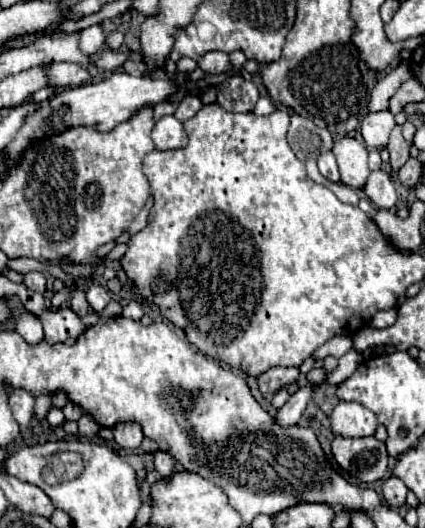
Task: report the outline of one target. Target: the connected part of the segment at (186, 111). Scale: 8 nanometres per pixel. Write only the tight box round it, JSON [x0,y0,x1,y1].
[175,96,203,122]

